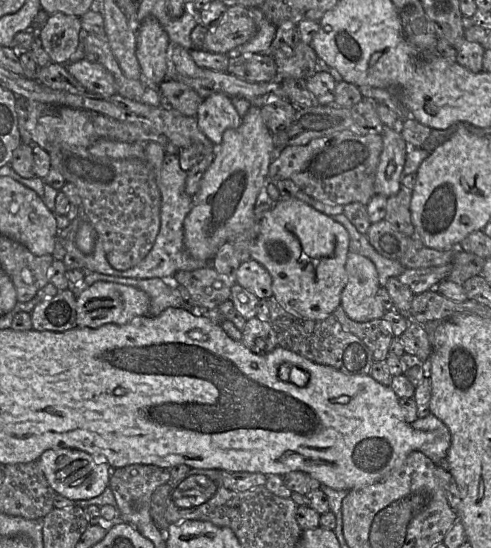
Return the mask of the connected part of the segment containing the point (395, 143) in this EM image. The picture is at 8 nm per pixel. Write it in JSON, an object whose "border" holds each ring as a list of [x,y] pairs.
{"border":[[[400,123],[394,128],[384,125],[383,148],[376,171],[374,189],[376,195],[390,197],[401,189],[403,168],[408,152],[408,143],[400,134]]]}

